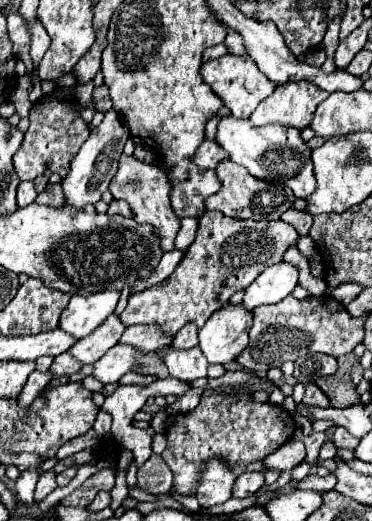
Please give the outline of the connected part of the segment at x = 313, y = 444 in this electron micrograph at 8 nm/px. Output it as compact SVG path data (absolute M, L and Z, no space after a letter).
M297 428L293 439L302 440L306 447L306 457L305 461L311 465L311 470L308 475L315 475L317 471L316 461L320 452L322 444L325 442L326 432L313 433L312 435L306 437L301 428Z

